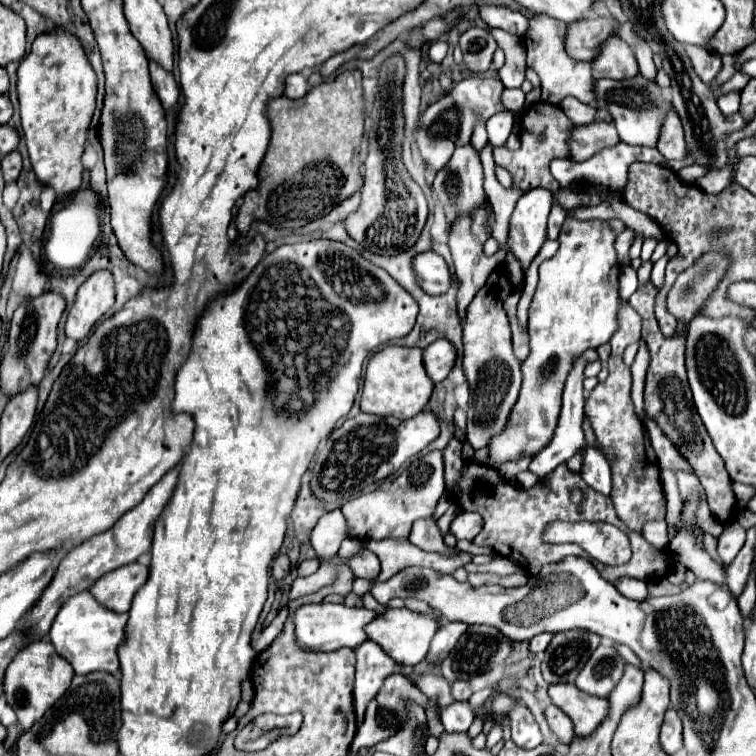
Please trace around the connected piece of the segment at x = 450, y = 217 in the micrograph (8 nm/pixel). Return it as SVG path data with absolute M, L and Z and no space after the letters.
M471 144L461 146L453 152L451 160L445 164L445 168L441 168L435 176L433 182L433 190L439 198L439 204L445 210L447 222L449 226L457 220L459 214L471 214L473 210L477 210L483 202L485 202L485 192L483 192L483 168L481 168L481 160L479 154L473 150Z

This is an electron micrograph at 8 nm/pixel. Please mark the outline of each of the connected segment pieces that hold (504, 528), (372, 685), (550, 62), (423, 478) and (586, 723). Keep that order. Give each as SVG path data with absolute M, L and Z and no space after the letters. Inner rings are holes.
M465 462L465 470L461 472L461 476L463 476L461 482L457 482L457 486L453 486L453 490L451 490L457 506L459 506L461 510L479 512L479 514L483 516L483 520L485 520L485 526L483 526L483 530L475 536L473 544L493 548L497 554L501 554L501 556L513 560L517 566L525 568L531 576L539 574L539 570L541 570L543 564L559 562L559 560L563 560L565 556L583 556L583 558L589 558L589 554L585 554L585 550L581 550L577 544L543 544L543 542L541 542L541 532L543 532L543 528L545 528L549 522L553 522L553 520L569 520L569 522L591 520L591 522L597 522L597 520L599 520L599 522L609 522L609 524L623 524L623 522L617 518L617 514L615 514L615 508L613 508L611 498L609 498L609 496L603 496L603 494L595 494L595 492L583 482L583 478L581 478L579 474L573 474L573 472L567 468L567 464L557 466L557 468L553 470L553 474L549 474L545 480L537 482L537 484L535 484L533 488L529 488L529 490L517 488L513 482L503 480L503 476L501 476L495 468L491 468L491 466L487 466L487 464ZM575 488L579 488L579 490L583 492L583 502L579 502L579 504L571 502L571 498L569 498L569 492L575 490Z
M363 642L357 648L357 678L355 678L355 714L357 714L357 724L363 722L365 706L369 700L375 698L379 692L383 680L393 674L401 672L401 666L395 664L375 642Z
M535 14L529 18L529 30L521 36L527 48L527 66L531 66L541 80L543 94L541 100L549 104L559 104L565 96L573 96L585 104L593 104L593 78L591 64L573 60L563 46L565 40L565 22L557 22L555 18Z
M433 450L425 456L415 458L403 474L393 480L389 490L375 490L363 494L355 500L349 500L341 506L349 534L361 540L383 540L383 538L407 538L411 524L417 518L429 518L435 512L439 498L445 494L445 480L443 480L443 456L441 450Z
M575 684L549 686L549 698L571 718L577 736L589 736L609 712L609 702L605 698L589 696L577 690Z

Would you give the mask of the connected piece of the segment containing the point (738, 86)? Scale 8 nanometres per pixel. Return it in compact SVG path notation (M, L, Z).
M737 72L727 84L723 84L723 92L731 92L731 90L743 90L743 86L749 82L749 74L741 74Z

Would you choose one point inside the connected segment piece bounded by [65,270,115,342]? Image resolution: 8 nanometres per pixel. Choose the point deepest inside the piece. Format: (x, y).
(96, 296)

